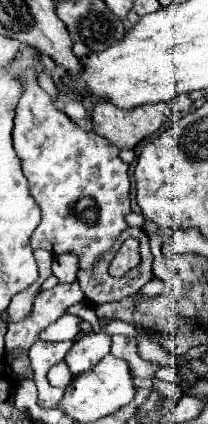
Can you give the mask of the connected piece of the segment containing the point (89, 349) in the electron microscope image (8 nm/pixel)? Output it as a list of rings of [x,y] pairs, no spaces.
[[[96,332],[78,340],[64,356],[70,374],[78,376],[82,372],[88,372],[88,368],[92,368],[98,360],[102,360],[110,352],[110,344],[112,344],[112,336],[104,332]]]

